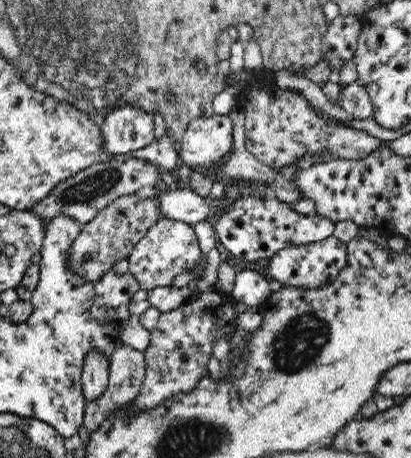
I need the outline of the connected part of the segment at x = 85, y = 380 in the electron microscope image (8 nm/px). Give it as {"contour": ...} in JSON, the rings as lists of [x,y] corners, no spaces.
{"contour":[[[89,351],[82,366],[82,391],[85,402],[101,398],[108,387],[110,362],[99,351]]]}

